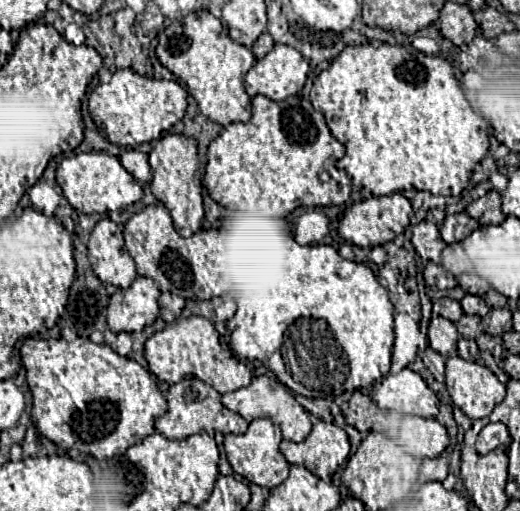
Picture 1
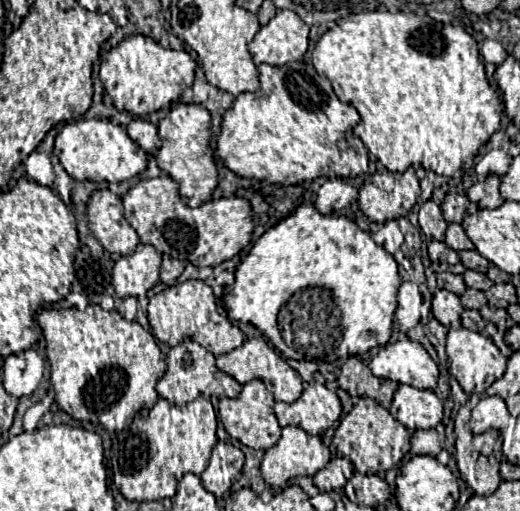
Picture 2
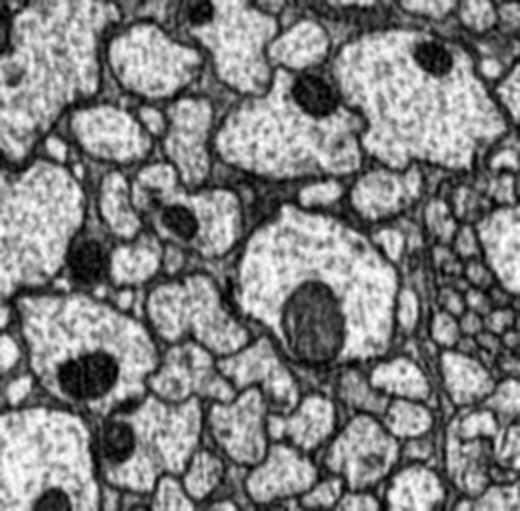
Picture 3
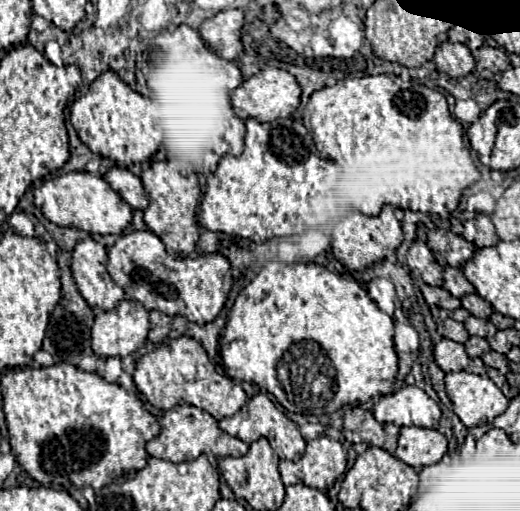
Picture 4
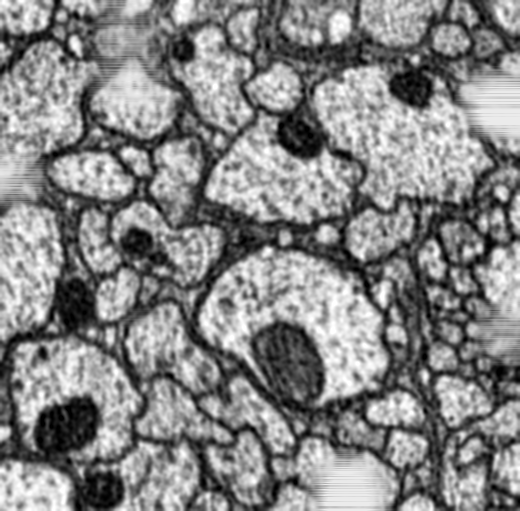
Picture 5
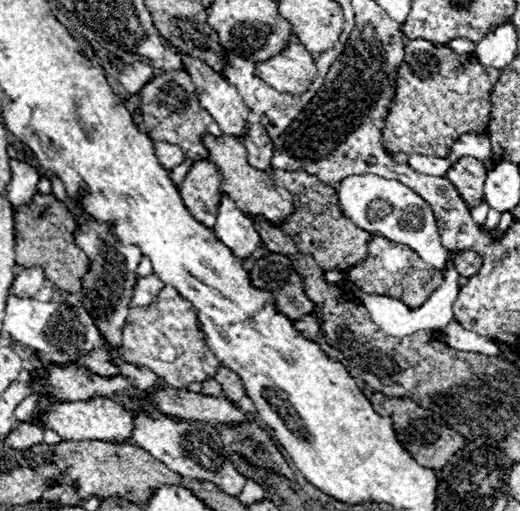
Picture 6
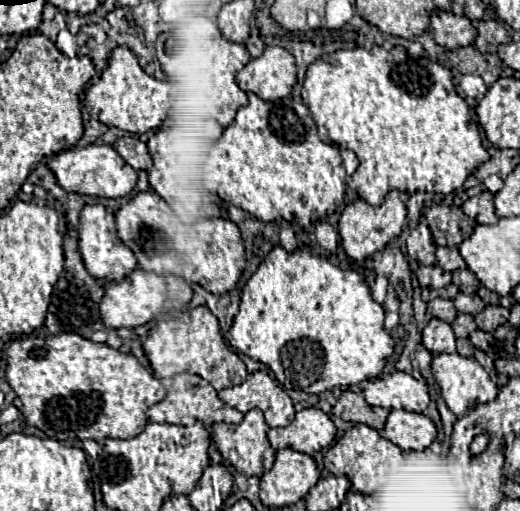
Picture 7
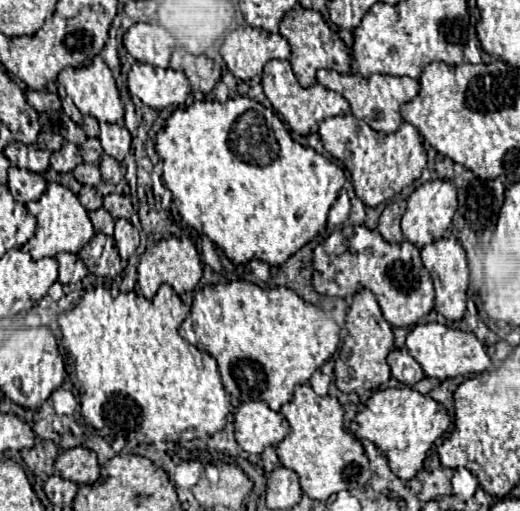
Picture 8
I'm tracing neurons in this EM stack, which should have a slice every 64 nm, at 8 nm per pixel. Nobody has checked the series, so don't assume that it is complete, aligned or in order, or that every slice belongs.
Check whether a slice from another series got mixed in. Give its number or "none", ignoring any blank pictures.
6

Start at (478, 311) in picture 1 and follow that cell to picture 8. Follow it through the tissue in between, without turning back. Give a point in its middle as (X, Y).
(88, 174)

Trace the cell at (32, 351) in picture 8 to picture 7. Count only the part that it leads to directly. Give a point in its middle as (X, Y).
(514, 113)

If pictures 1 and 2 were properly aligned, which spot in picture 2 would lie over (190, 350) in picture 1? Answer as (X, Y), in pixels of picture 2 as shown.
(187, 313)

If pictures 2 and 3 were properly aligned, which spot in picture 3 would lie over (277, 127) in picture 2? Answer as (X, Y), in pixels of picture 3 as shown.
(275, 128)

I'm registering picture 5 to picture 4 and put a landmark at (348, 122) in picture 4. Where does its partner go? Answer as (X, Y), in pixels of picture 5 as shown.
(353, 115)

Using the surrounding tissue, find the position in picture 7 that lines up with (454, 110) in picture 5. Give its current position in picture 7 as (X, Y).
(453, 104)

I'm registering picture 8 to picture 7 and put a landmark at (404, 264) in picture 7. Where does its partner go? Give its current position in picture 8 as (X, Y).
(143, 220)

